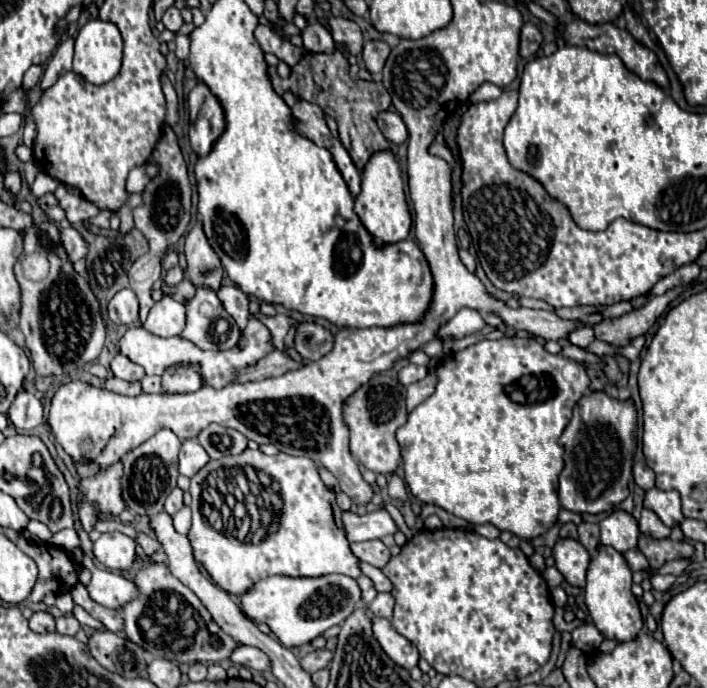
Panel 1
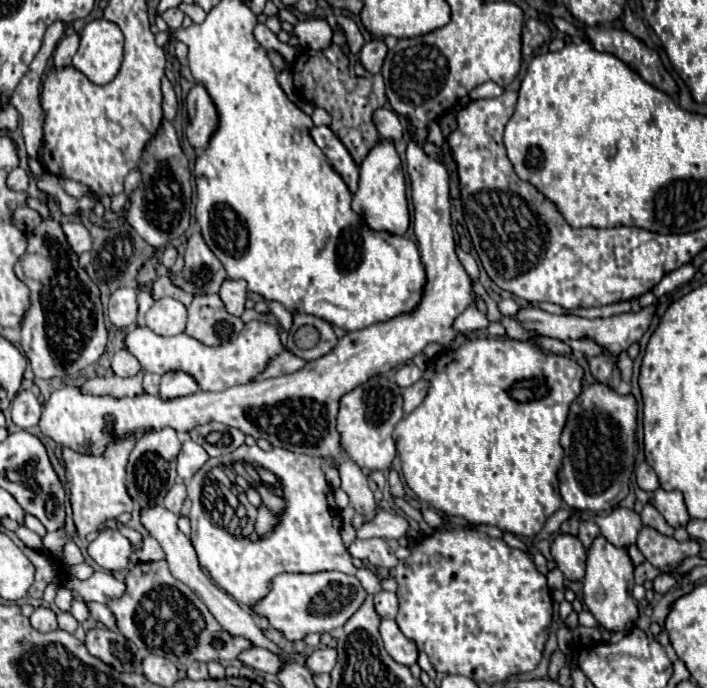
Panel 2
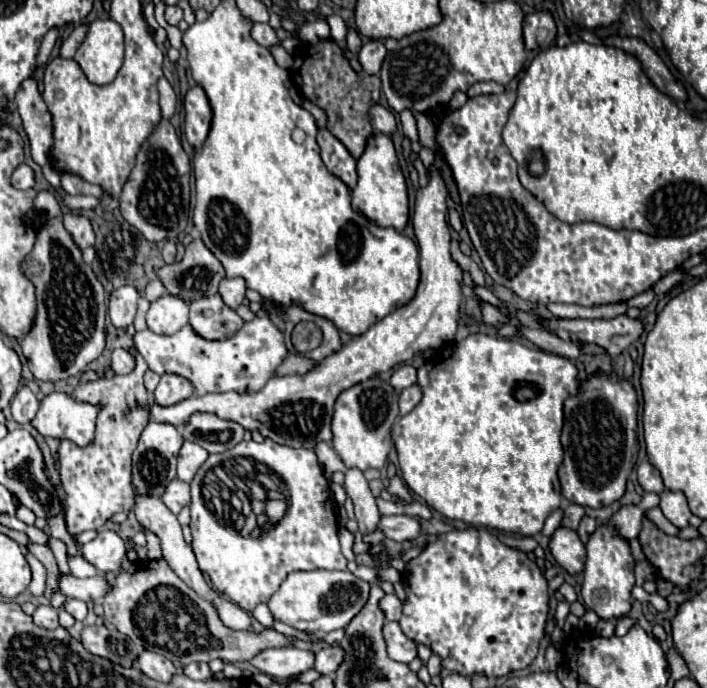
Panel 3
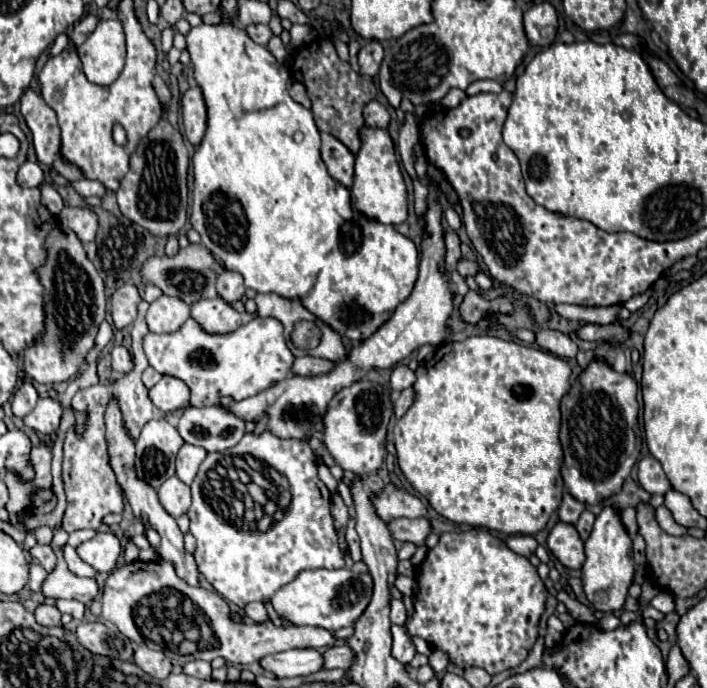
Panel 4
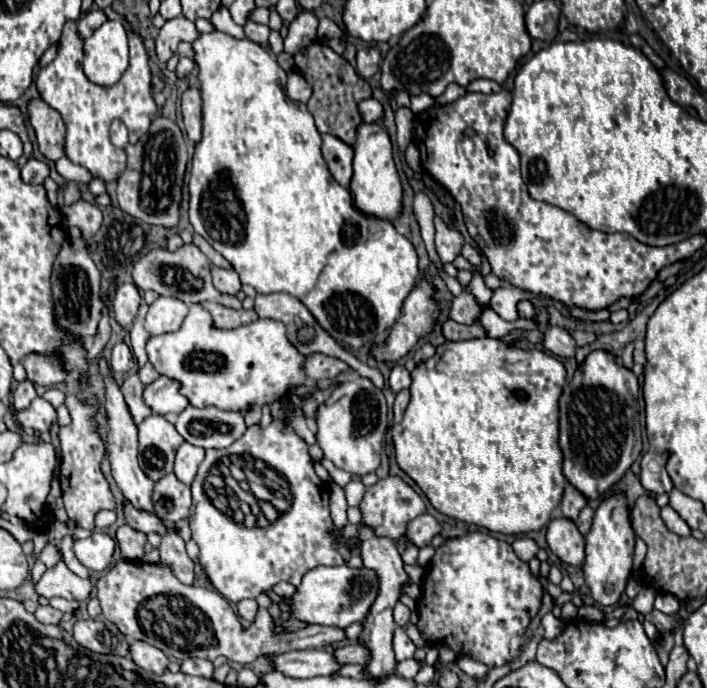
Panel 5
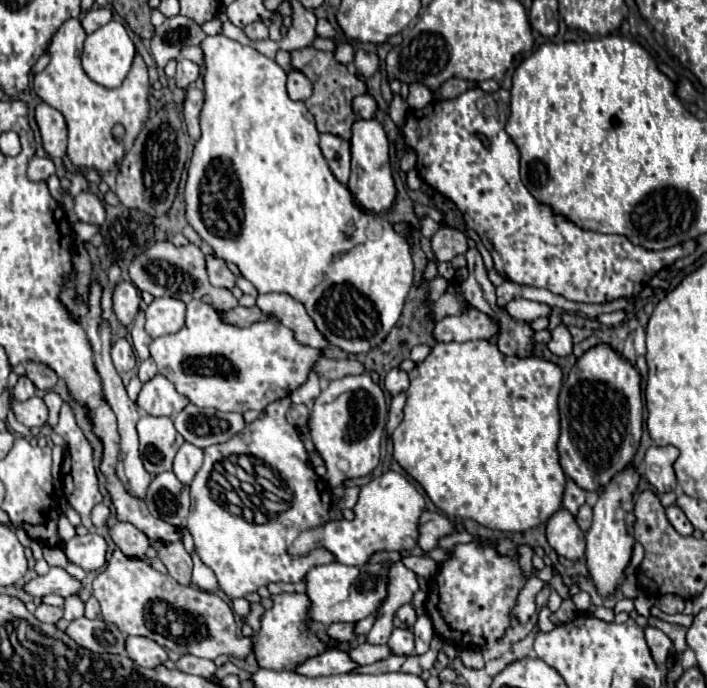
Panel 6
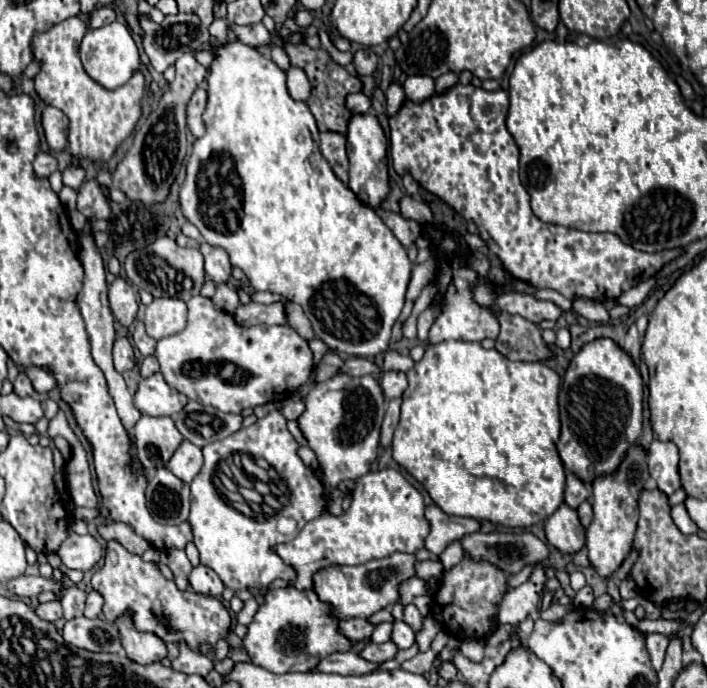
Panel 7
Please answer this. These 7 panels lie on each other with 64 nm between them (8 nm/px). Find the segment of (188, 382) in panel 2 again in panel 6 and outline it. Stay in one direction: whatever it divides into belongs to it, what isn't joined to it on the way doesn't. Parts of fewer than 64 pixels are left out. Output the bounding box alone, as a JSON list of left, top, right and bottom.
[136,374,188,416]

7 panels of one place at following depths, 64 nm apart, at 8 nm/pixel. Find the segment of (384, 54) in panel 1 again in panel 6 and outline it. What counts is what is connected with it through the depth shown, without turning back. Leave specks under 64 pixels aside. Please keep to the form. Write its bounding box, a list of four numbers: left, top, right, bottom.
[354,50,378,78]

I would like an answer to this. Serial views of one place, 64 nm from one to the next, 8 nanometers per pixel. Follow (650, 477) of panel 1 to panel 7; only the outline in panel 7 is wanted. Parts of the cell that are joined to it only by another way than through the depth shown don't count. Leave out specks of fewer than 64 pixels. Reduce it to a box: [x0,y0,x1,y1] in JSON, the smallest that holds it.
[648,438,680,494]

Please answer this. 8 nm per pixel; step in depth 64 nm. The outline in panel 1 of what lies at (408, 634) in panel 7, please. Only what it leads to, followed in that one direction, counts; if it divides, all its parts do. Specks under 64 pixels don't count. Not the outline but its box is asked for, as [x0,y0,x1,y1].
[372,618,418,670]

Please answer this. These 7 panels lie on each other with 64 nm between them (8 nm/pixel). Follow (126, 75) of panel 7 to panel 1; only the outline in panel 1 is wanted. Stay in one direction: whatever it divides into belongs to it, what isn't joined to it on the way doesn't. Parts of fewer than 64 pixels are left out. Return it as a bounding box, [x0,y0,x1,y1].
[72,20,122,84]

